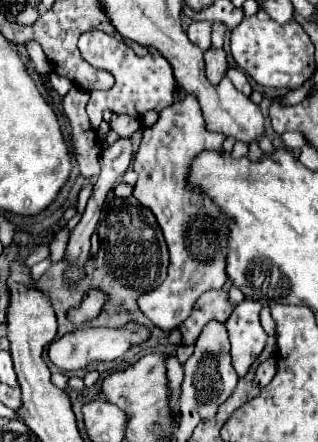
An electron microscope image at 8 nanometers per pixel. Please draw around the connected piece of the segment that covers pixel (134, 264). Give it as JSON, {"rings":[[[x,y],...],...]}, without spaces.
{"rings":[[[115,197],[111,203],[105,205],[101,213],[99,243],[101,247],[99,247],[97,257],[91,257],[87,263],[85,279],[77,283],[67,283],[67,279],[63,277],[63,271],[67,269],[67,265],[59,261],[57,265],[51,265],[45,271],[45,275],[35,283],[35,287],[49,297],[55,309],[59,335],[65,335],[67,331],[73,329],[73,325],[67,321],[67,311],[71,307],[79,307],[89,289],[101,289],[109,297],[99,317],[93,321],[93,325],[119,327],[119,325],[125,325],[125,321],[129,319],[149,325],[149,319],[145,319],[137,307],[137,297],[161,285],[165,281],[167,265],[169,265],[169,251],[167,251],[167,245],[165,245],[165,239],[163,239],[161,227],[157,225],[155,215],[147,207],[137,203],[135,197],[127,197],[127,199]]]}

